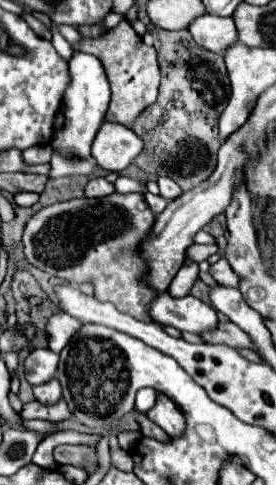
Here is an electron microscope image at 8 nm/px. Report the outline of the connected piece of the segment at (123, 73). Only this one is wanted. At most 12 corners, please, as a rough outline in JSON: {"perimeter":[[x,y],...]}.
{"perimeter":[[127,19],[75,51],[95,55],[111,85],[105,121],[131,125],[155,103],[153,47]]}

